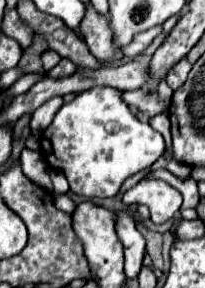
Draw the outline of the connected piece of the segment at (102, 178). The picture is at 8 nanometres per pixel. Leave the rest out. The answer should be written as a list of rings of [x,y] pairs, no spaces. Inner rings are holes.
[[[93,86],[81,94],[77,94],[69,104],[63,104],[61,110],[55,114],[55,120],[51,126],[43,132],[41,138],[41,152],[47,160],[47,164],[55,170],[61,170],[67,180],[69,188],[87,198],[109,198],[115,196],[121,188],[121,184],[137,174],[149,168],[165,150],[165,140],[163,136],[151,128],[149,122],[141,122],[125,104],[123,92],[113,86]]]

